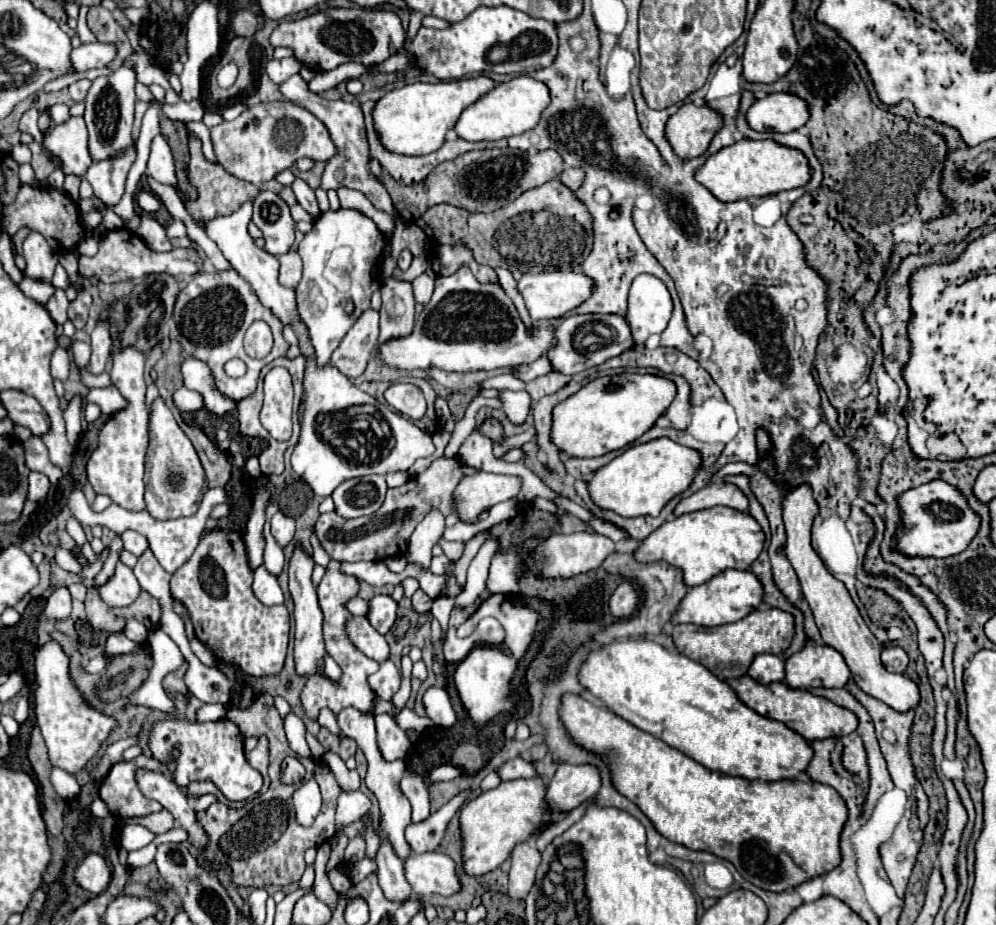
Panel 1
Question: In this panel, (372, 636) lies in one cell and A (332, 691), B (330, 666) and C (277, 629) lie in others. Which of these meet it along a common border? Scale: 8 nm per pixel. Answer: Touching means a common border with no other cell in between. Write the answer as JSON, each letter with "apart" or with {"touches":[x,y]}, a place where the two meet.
{"A":{"touches":[355,645]},"B":"apart","C":"apart"}

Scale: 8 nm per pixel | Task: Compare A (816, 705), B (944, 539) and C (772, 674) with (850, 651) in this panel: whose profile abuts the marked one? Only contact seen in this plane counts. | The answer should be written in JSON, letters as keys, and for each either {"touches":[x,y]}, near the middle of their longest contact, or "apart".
{"A":"apart","B":"apart","C":"apart"}

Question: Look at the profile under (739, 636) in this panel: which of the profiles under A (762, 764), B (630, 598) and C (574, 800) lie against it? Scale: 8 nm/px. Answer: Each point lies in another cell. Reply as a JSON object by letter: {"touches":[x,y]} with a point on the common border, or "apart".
{"A":{"touches":[702,665]},"B":"apart","C":"apart"}

